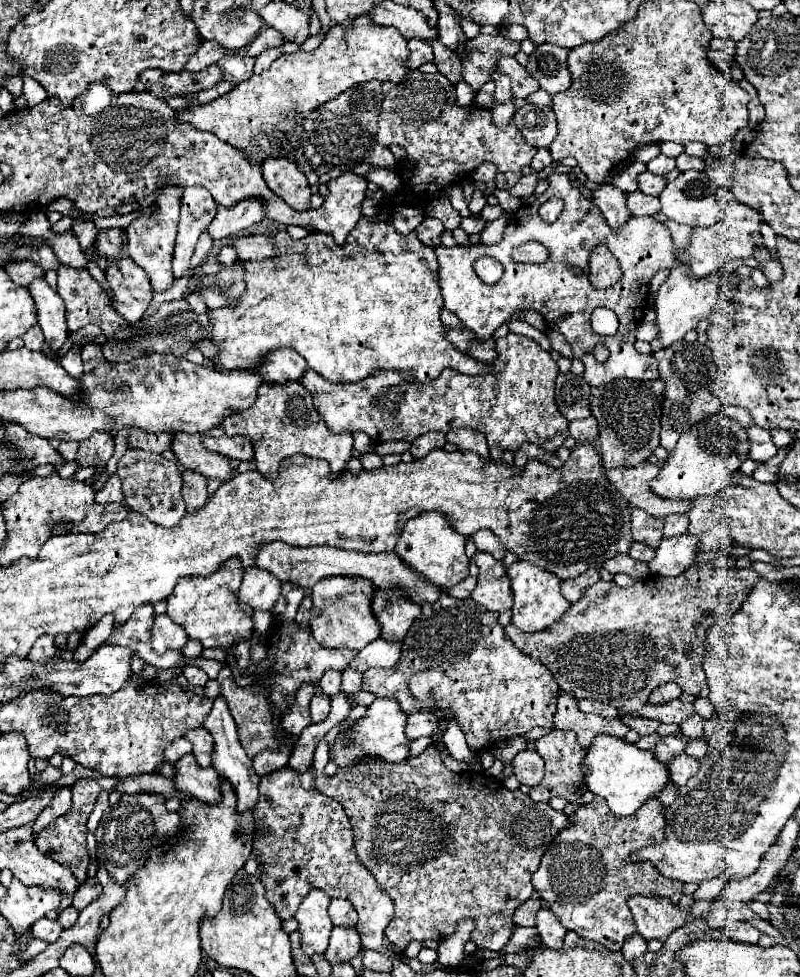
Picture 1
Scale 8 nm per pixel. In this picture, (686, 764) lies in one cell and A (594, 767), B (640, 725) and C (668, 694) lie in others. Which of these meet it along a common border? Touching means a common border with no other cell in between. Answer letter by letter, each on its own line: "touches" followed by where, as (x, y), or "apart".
A: touches (668, 775)
B: apart
C: apart

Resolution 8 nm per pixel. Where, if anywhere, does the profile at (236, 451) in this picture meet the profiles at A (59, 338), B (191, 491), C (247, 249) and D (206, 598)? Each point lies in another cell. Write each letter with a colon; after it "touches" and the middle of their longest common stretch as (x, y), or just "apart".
A: apart
B: apart
C: apart
D: apart

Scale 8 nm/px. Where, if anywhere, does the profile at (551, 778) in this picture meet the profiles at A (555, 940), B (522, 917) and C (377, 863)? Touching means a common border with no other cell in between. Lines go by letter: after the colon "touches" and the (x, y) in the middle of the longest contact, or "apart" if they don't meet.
A: apart
B: apart
C: touches (536, 801)

